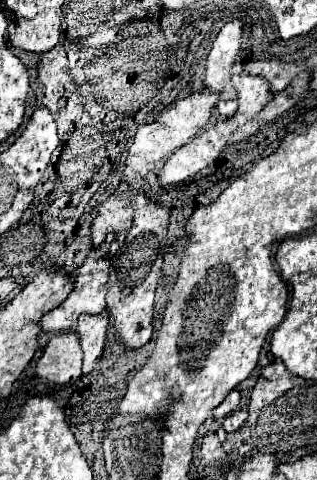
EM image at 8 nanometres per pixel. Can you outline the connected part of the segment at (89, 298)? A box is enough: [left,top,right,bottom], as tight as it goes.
[42,243,110,331]

